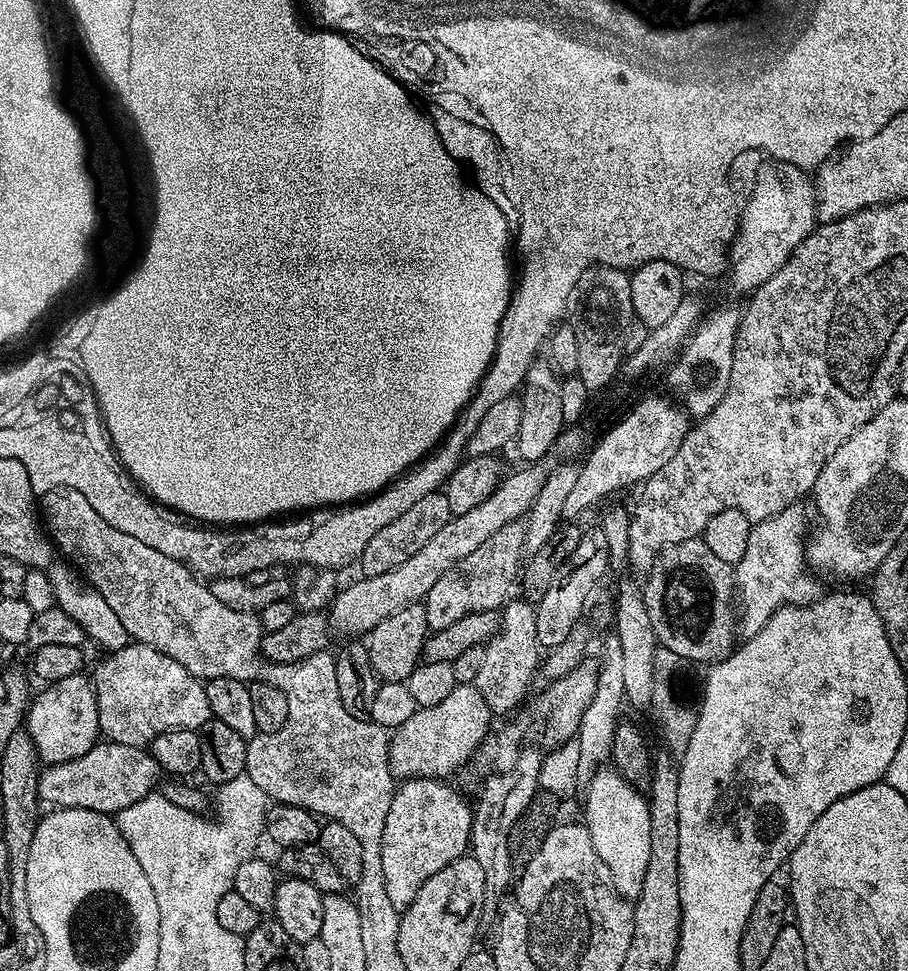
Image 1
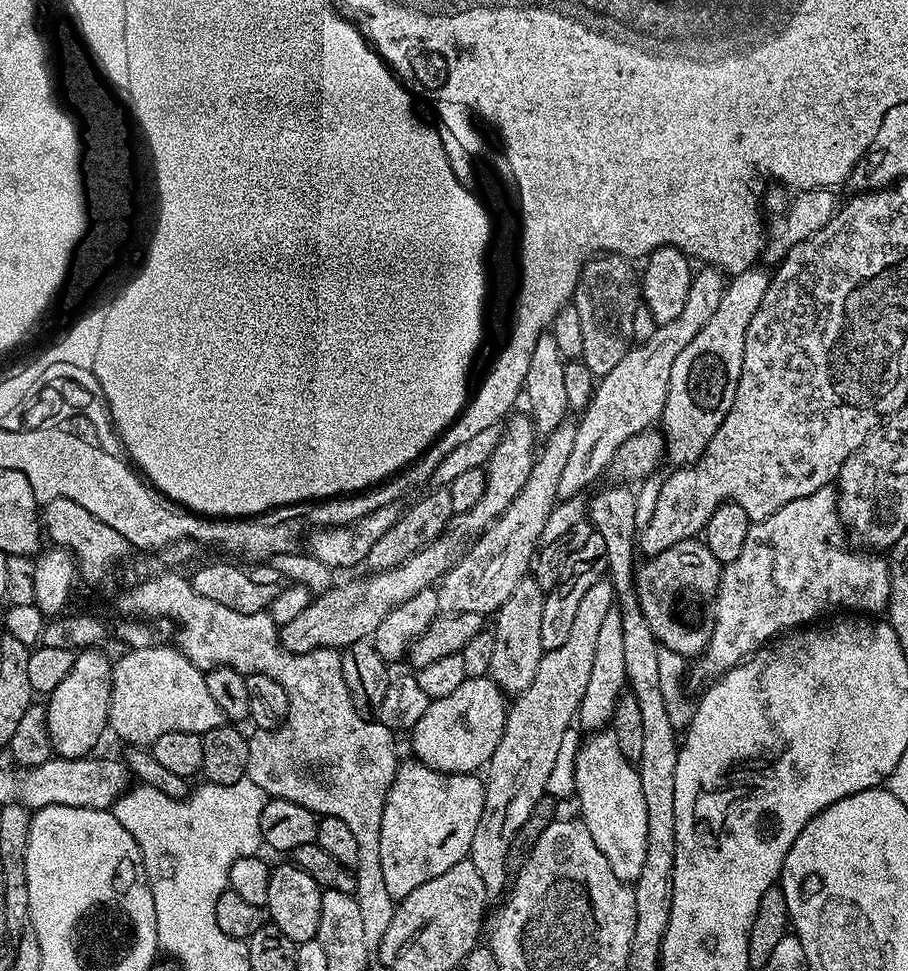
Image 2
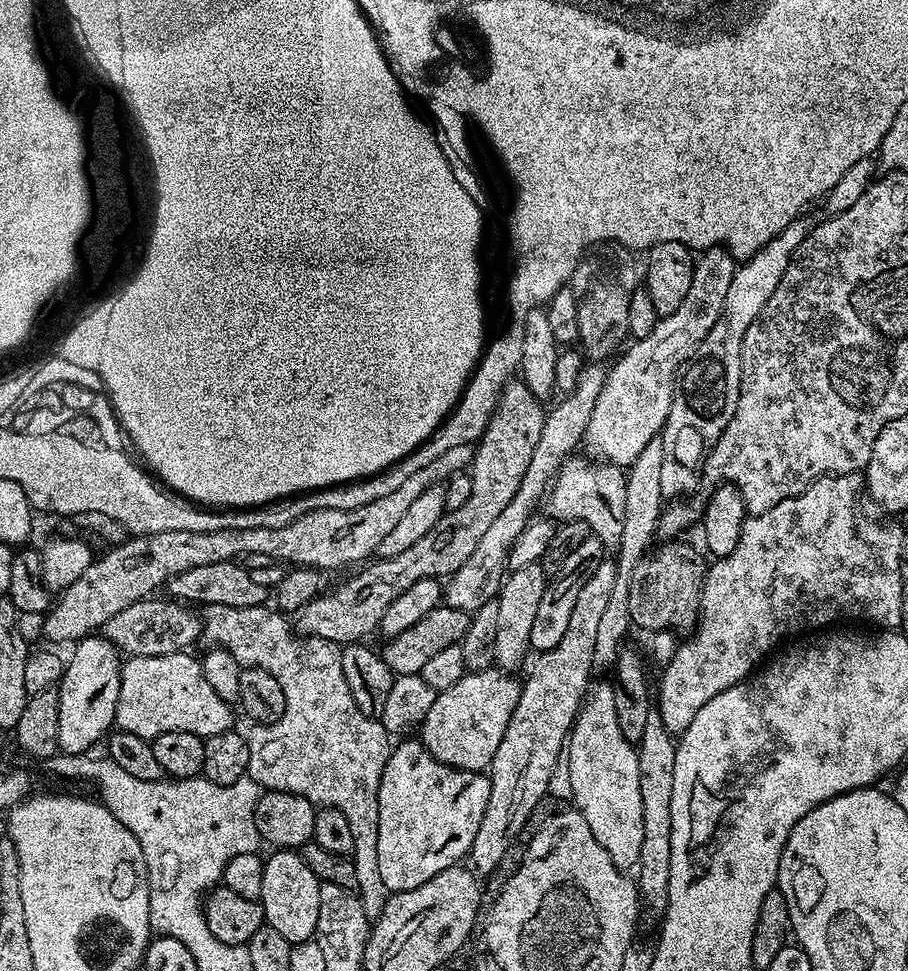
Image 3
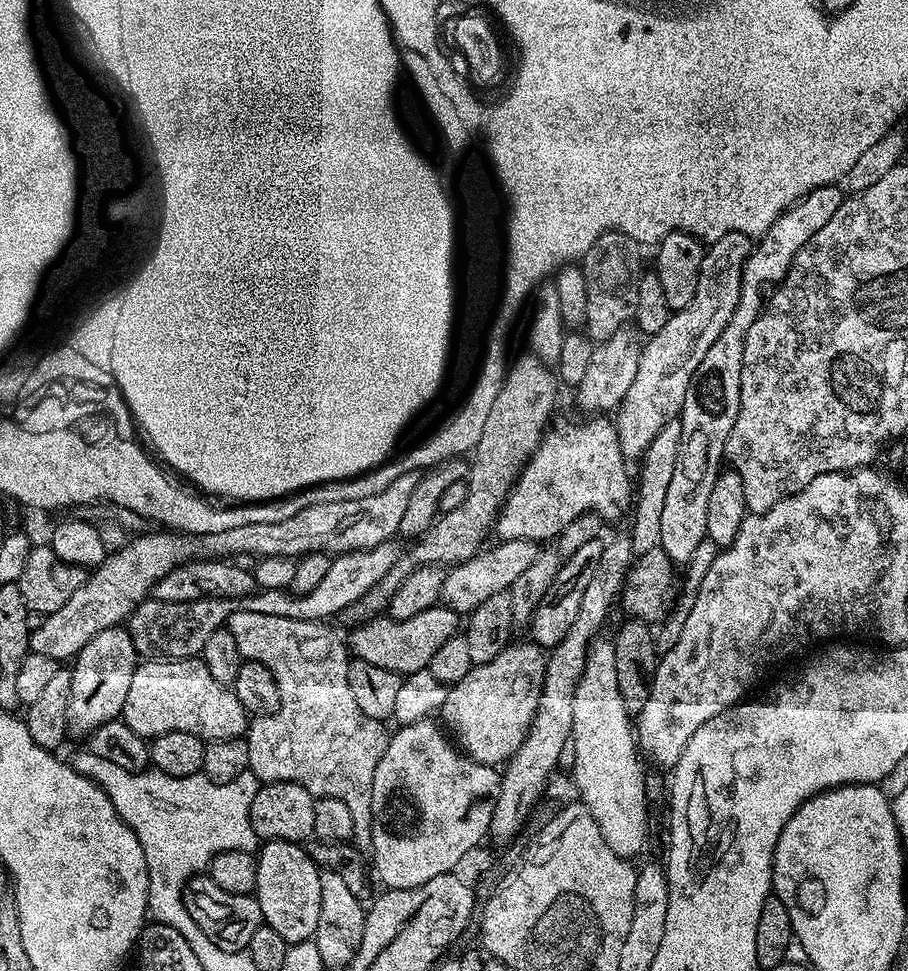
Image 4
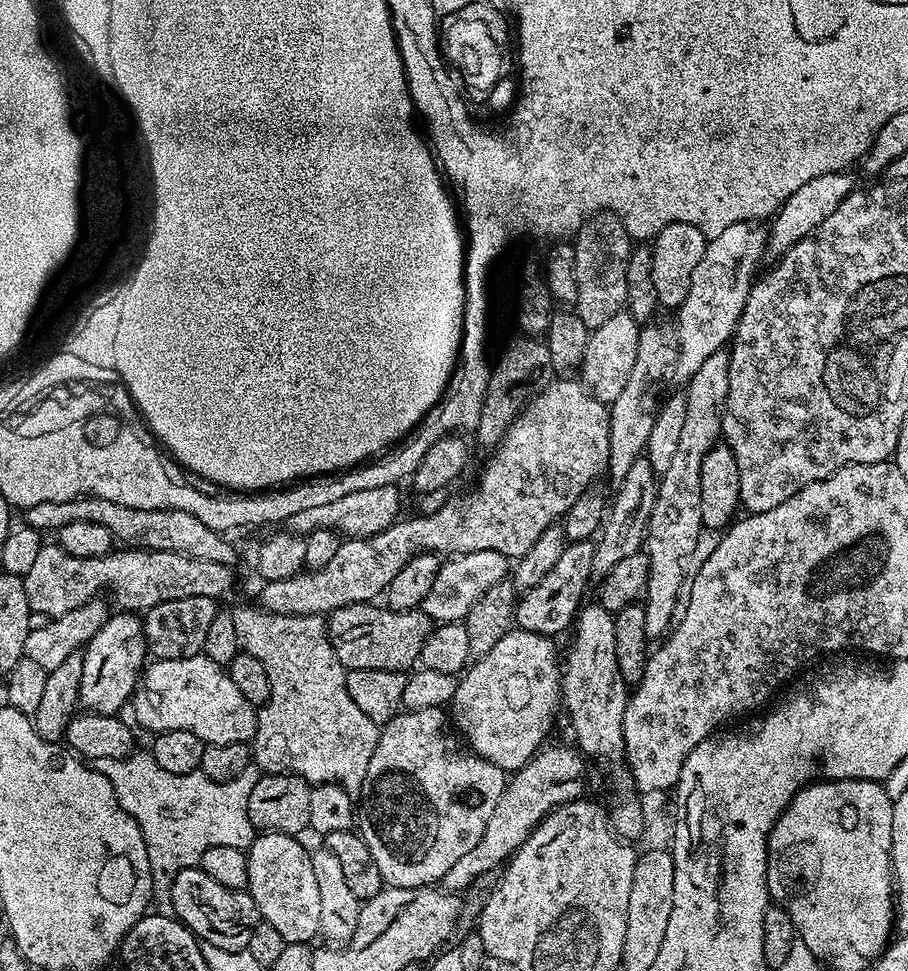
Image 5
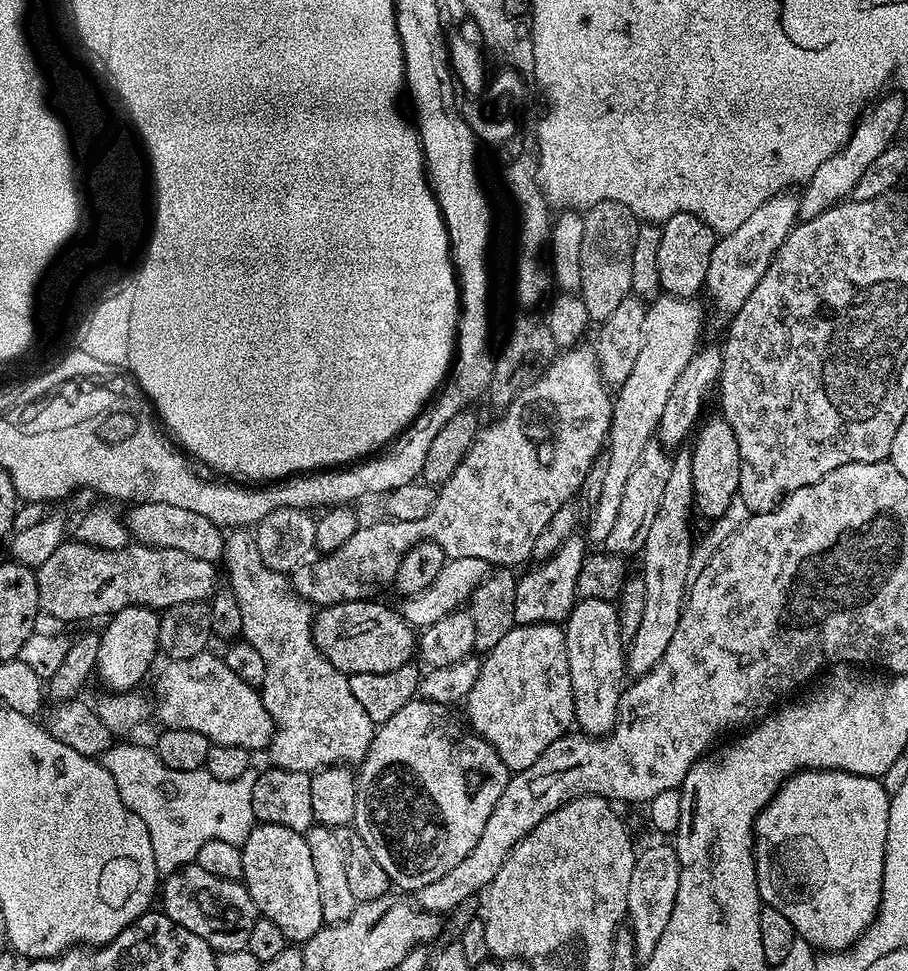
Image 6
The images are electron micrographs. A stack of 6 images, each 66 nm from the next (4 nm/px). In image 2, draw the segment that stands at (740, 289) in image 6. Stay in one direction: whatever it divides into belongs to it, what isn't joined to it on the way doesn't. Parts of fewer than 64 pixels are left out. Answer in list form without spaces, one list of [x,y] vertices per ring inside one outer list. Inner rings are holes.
[[[704,266],[693,275],[690,294],[686,294],[686,306],[682,306],[682,314],[668,324],[659,325],[656,333],[645,344],[637,343],[599,381],[596,393],[584,412],[584,417],[578,420],[574,450],[562,470],[562,478],[558,480],[558,497],[560,500],[571,500],[580,492],[600,471],[611,465],[616,451],[630,438],[640,432],[647,432],[652,424],[664,415],[668,387],[670,386],[670,370],[674,366],[674,358],[694,342],[694,338],[710,322],[714,310],[718,310],[718,302],[722,302],[722,294],[726,287],[726,276],[715,266]]]

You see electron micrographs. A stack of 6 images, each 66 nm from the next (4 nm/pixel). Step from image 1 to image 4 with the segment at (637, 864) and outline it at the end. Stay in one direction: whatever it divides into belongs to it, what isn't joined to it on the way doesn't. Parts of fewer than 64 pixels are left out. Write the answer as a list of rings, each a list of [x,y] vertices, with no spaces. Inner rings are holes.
[[[597,638],[592,641],[585,660],[585,669],[574,692],[573,730],[570,743],[572,754],[572,776],[580,791],[579,803],[584,804],[594,814],[598,830],[614,854],[625,858],[636,855],[648,844],[648,803],[650,797],[646,787],[646,771],[640,765],[641,753],[634,731],[633,717],[629,716],[626,704],[622,702],[622,690],[618,690],[618,674],[614,667],[614,646],[611,639]]]

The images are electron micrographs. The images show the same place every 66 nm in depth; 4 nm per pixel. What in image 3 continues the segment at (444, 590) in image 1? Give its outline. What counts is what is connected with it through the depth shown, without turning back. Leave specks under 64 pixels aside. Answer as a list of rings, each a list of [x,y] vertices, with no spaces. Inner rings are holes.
[[[585,363],[577,378],[576,388],[563,397],[565,400],[553,412],[551,409],[550,414],[545,415],[538,450],[534,450],[534,458],[530,458],[530,466],[526,466],[526,474],[522,478],[522,486],[518,486],[518,494],[514,494],[514,498],[510,498],[510,506],[506,506],[506,510],[502,510],[502,514],[494,518],[494,523],[486,530],[482,542],[478,542],[474,554],[470,554],[470,558],[466,558],[466,562],[462,562],[462,566],[447,581],[447,607],[471,614],[477,612],[486,602],[497,599],[500,585],[506,579],[508,557],[511,556],[521,534],[528,531],[533,523],[537,515],[536,507],[539,504],[541,507],[546,493],[560,472],[560,467],[575,453],[572,451],[576,447],[581,447],[586,430],[590,426],[590,418],[594,414],[600,395],[604,392],[606,381],[608,381],[606,368],[600,364]]]

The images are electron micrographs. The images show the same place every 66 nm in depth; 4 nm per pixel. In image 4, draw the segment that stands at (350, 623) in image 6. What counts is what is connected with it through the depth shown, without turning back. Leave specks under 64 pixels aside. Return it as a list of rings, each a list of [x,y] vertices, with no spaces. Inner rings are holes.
[[[437,606],[405,620],[394,620],[387,614],[373,616],[353,628],[356,629],[352,632],[352,640],[350,636],[350,648],[355,659],[370,662],[372,666],[382,666],[382,670],[397,672],[403,678],[427,669],[430,658],[438,654],[439,647],[461,631],[462,616],[452,608]]]

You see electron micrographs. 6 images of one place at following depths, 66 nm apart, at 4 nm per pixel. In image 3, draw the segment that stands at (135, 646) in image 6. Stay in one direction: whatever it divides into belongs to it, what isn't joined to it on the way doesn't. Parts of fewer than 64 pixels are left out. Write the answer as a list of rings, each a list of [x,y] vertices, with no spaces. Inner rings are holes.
[[[99,634],[85,636],[72,650],[58,685],[58,746],[65,756],[82,756],[91,753],[92,747],[113,731],[122,653]]]

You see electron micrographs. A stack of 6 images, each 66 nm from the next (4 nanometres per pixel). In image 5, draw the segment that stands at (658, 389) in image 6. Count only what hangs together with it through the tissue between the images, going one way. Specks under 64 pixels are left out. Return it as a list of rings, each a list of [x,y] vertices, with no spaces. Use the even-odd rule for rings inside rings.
[[[644,326],[640,329],[640,341],[638,342],[638,358],[635,362],[635,368],[631,371],[630,382],[626,384],[626,390],[622,390],[622,394],[618,396],[616,401],[610,406],[610,454],[608,455],[608,468],[614,478],[613,481],[619,482],[626,477],[626,472],[634,462],[641,458],[642,453],[647,449],[648,439],[650,438],[650,430],[656,421],[656,413],[658,411],[658,400],[652,396],[648,396],[652,384],[656,384],[664,375],[669,375],[670,369],[676,363],[678,355],[678,344],[674,339],[673,333],[668,332],[664,328],[648,328],[652,326]]]

